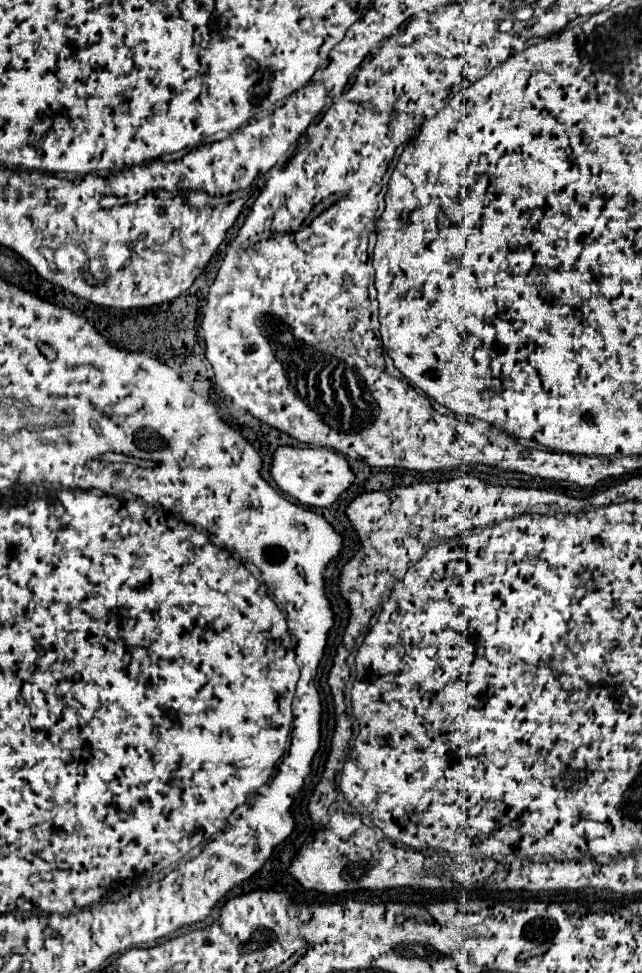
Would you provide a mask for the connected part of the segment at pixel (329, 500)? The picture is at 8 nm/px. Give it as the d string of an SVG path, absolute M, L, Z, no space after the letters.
M281 446L273 456L271 476L277 486L293 496L297 502L313 508L327 508L331 506L355 480L347 460L337 454L335 450L327 448L295 448L295 446Z

